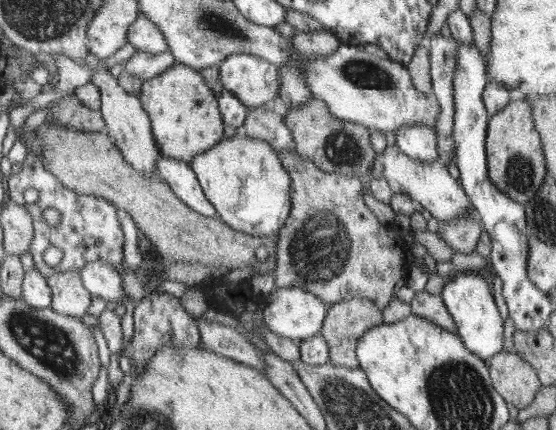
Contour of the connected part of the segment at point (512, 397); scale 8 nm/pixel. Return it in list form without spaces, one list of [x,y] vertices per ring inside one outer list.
[[[514,347],[497,352],[487,360],[496,391],[517,410],[525,408],[540,387],[539,377],[532,365],[519,357]]]

